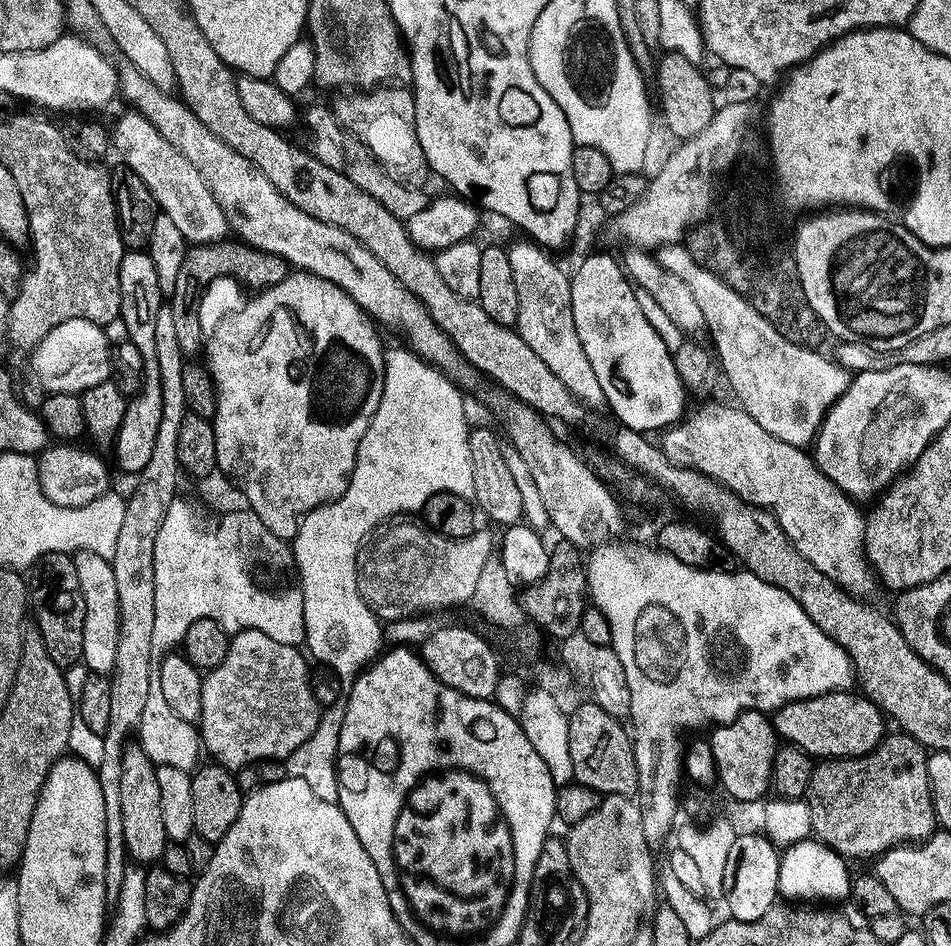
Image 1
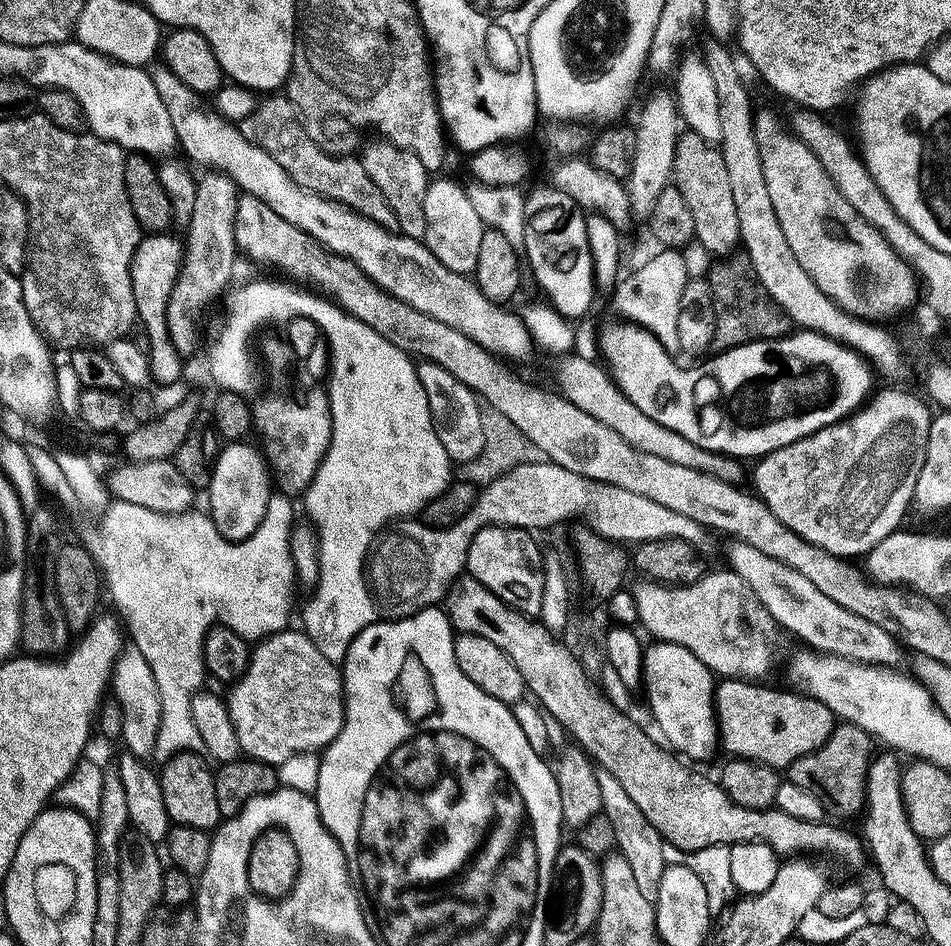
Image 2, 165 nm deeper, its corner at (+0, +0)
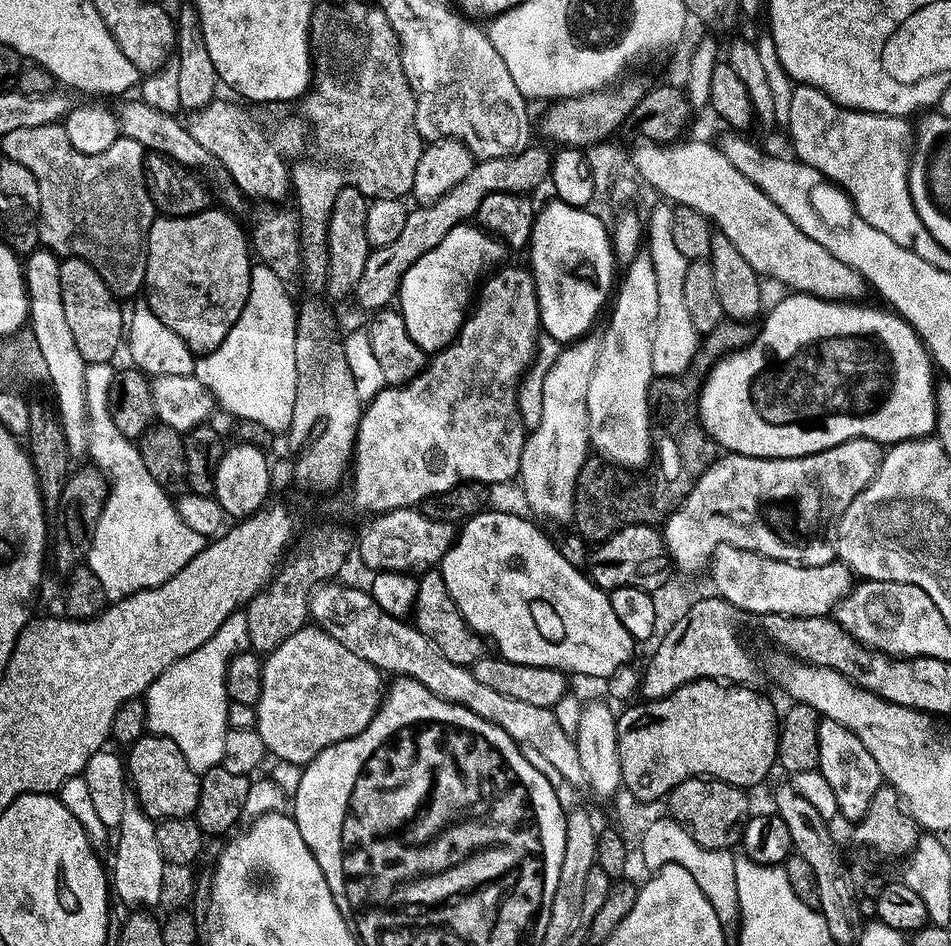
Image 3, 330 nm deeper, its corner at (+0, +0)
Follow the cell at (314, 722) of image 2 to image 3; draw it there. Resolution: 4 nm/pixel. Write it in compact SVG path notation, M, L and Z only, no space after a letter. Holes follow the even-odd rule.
M316 626L303 628L294 638L282 642L263 661L264 681L261 686L260 703L254 708L256 713L255 731L259 733L267 751L276 755L277 761L307 766L328 748L361 736L380 713L380 706L386 695L385 677L379 668L358 658L351 650L346 650L335 638Z

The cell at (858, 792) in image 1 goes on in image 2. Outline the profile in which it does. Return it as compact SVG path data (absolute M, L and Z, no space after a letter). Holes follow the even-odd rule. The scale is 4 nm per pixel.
M844 722L814 754L806 754L786 769L787 783L813 790L820 797L825 809L836 816L859 817L866 807L868 795L868 765L873 759L873 737L858 726Z

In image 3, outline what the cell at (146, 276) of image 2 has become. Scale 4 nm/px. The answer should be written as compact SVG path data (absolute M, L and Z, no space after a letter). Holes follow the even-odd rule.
M209 210L200 212L197 216L169 216L167 218L158 218L152 223L152 229L148 235L148 273L146 274L146 302L154 310L154 314L158 314L158 319L165 326L170 326L170 330L174 330L174 334L178 334L178 338L182 338L182 342L186 342L186 346L190 346L190 350L195 352L197 357L207 356L214 350L218 350L228 336L232 335L234 326L238 322L238 318L242 318L242 314L246 310L246 302L250 302L250 290L252 289L252 269L254 267L254 256L250 251L250 240L240 229L239 224L226 212L215 212Z

